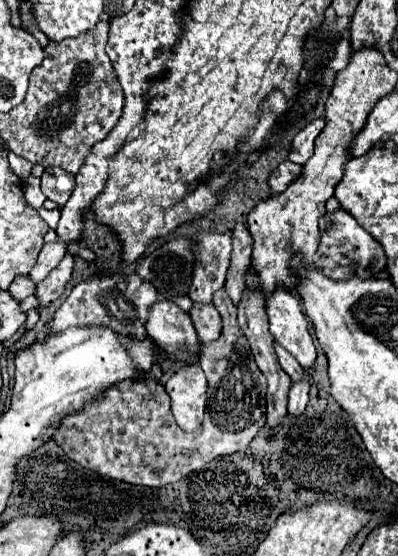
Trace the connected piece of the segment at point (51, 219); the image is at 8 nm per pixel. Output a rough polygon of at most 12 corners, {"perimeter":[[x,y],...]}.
{"perimeter":[[60,209],[37,210],[38,215],[56,230],[60,219]]}

